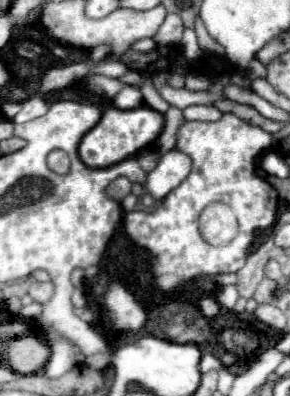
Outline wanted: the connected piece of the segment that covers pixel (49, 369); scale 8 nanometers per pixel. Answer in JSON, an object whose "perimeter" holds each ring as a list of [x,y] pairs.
{"perimeter":[[[52,342],[50,346],[52,346],[52,356],[44,366],[44,376],[46,378],[58,378],[78,364],[74,360],[72,348],[70,348],[68,342]]]}

